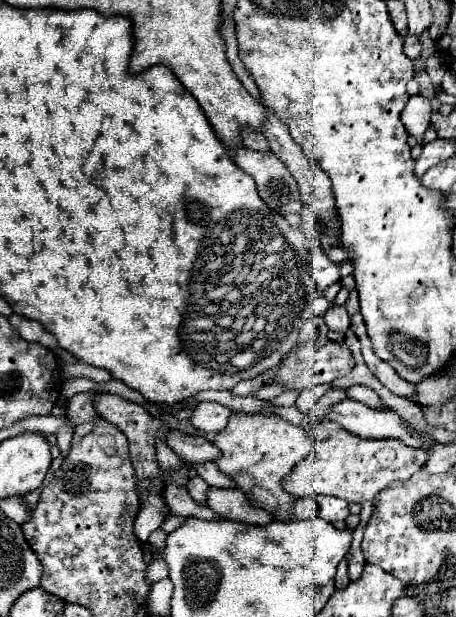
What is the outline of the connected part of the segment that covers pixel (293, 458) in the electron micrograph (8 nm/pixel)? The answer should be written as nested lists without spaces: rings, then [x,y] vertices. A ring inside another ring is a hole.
[[[232,412],[232,420],[230,420],[230,424],[228,424],[228,428],[226,430],[222,430],[218,436],[216,436],[216,442],[214,442],[216,446],[218,446],[218,450],[222,452],[220,454],[220,458],[216,460],[216,466],[218,466],[218,470],[222,472],[222,474],[228,474],[230,478],[232,478],[232,482],[236,484],[236,488],[240,488],[246,496],[248,496],[248,500],[252,502],[252,506],[256,506],[256,508],[262,508],[262,510],[266,510],[268,514],[272,514],[274,518],[278,518],[278,520],[288,520],[290,516],[292,516],[292,504],[294,504],[294,496],[292,494],[288,494],[288,492],[284,492],[282,490],[282,476],[286,476],[300,460],[304,460],[308,454],[310,454],[310,450],[312,450],[312,438],[306,434],[306,430],[304,428],[298,428],[298,426],[294,426],[294,424],[290,424],[290,422],[286,422],[284,418],[274,418],[274,416],[250,416],[250,414],[244,414],[244,412]],[[276,502],[276,506],[266,506],[267,503]]]

